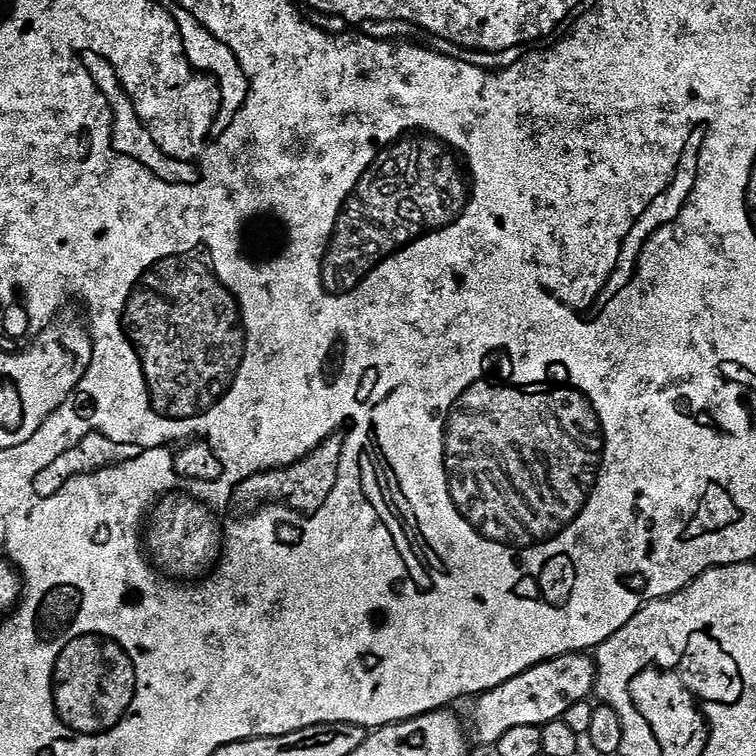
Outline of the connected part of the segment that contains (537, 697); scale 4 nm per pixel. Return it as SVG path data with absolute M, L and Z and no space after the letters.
M571 652L553 660L544 660L538 666L510 678L510 682L475 697L472 724L476 727L476 736L482 743L495 746L502 734L514 730L514 726L543 728L550 722L562 720L570 706L588 700L595 686L596 662L591 655Z

